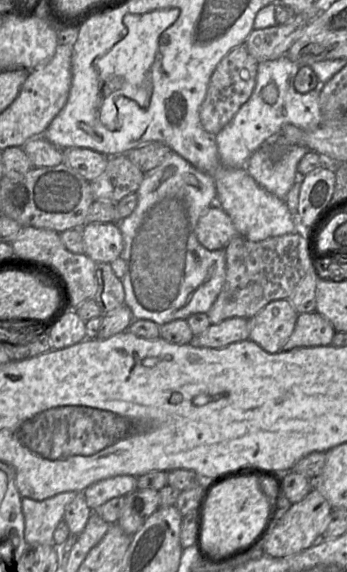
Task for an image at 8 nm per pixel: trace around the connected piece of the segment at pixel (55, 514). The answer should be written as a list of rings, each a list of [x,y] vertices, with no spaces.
[[[64,492],[42,501],[22,497],[26,542],[57,546],[54,542],[54,531],[64,519],[67,505],[78,493],[83,492]]]

